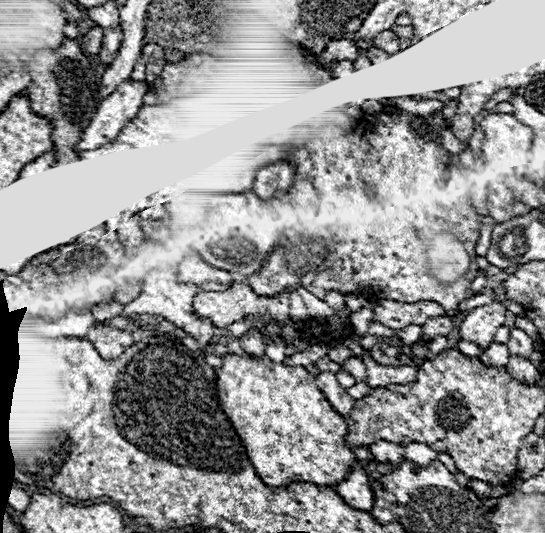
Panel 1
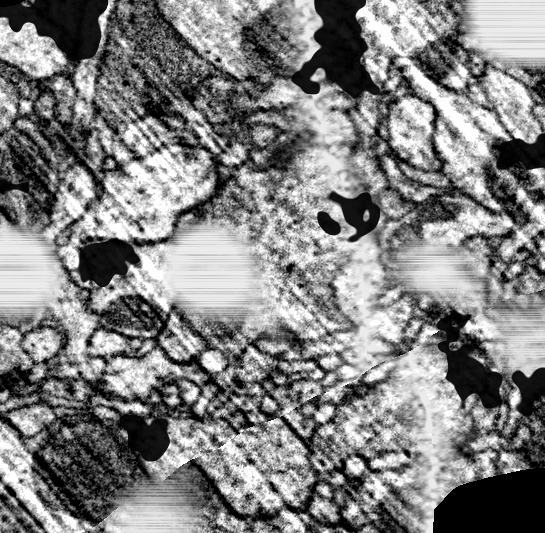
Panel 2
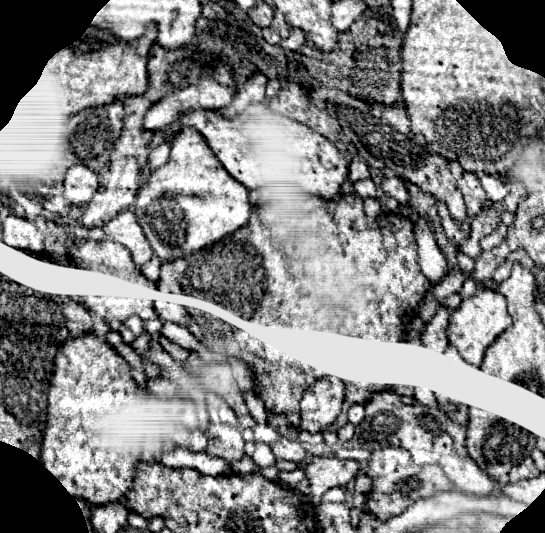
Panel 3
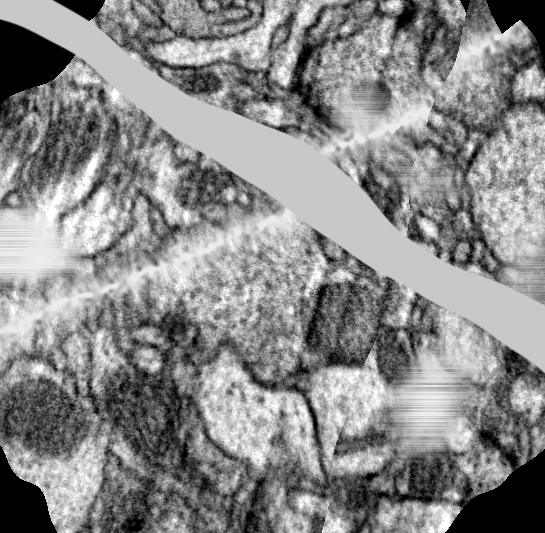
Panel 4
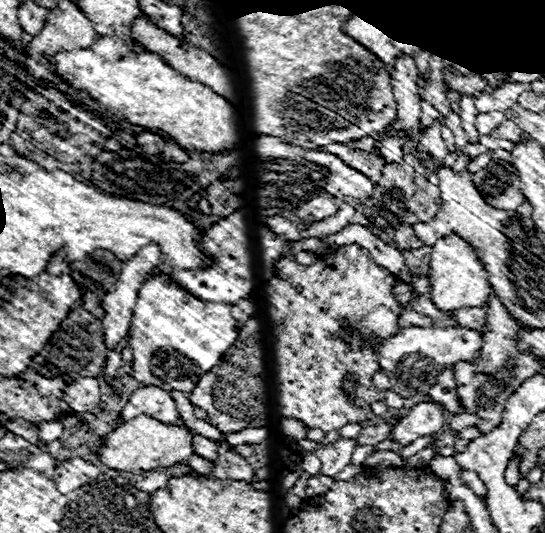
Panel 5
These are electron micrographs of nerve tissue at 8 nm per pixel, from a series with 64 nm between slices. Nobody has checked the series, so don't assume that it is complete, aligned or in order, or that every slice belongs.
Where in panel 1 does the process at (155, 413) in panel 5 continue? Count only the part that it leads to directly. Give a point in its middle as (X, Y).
(192, 270)

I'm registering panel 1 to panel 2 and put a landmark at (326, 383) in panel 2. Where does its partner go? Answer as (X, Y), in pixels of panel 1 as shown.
(409, 350)

